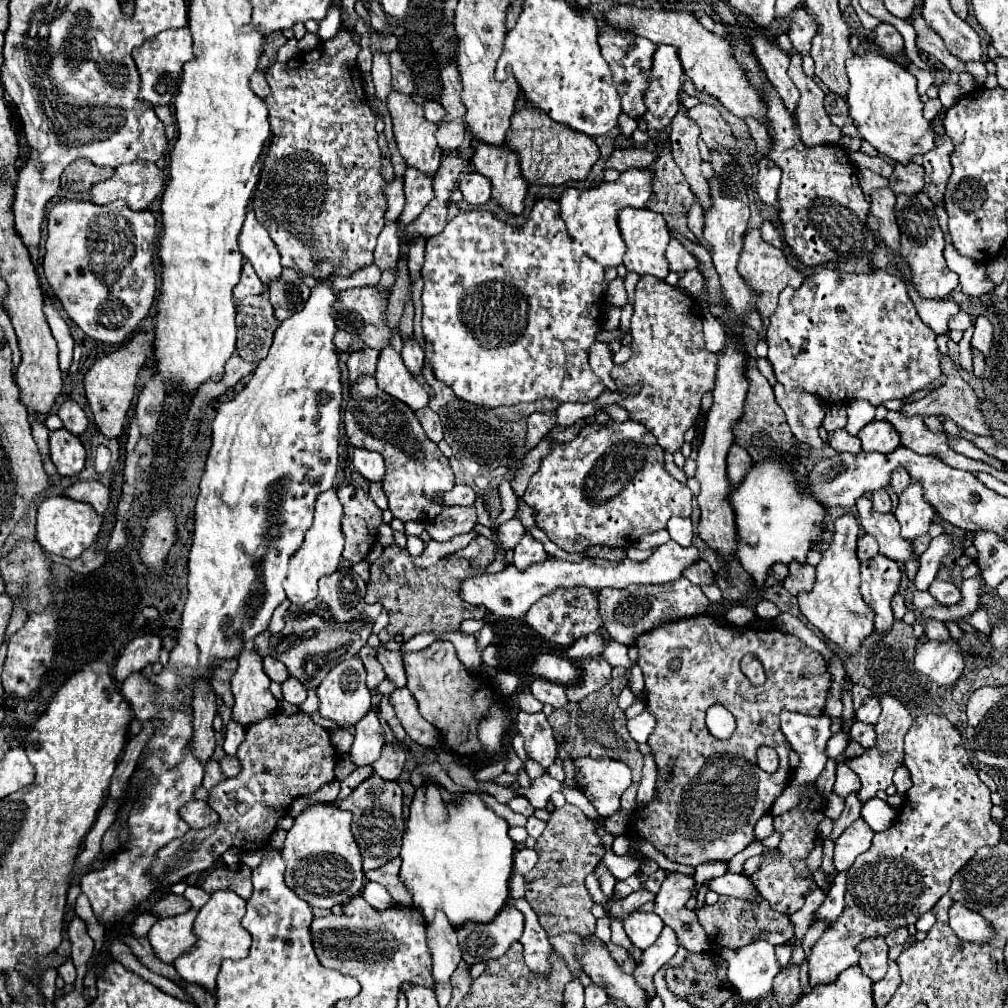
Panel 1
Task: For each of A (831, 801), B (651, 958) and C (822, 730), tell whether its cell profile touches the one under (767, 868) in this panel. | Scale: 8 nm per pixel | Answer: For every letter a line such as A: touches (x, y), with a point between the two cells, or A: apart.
A: touches (823, 807)
B: apart
C: touches (797, 801)

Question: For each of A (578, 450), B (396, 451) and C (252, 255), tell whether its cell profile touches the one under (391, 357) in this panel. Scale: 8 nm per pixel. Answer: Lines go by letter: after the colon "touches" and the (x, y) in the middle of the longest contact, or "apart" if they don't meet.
A: apart
B: touches (391, 395)
C: apart

